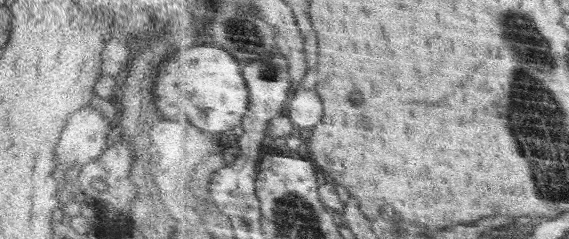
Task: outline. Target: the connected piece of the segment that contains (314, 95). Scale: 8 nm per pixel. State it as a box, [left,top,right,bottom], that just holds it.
[288,88,324,134]

